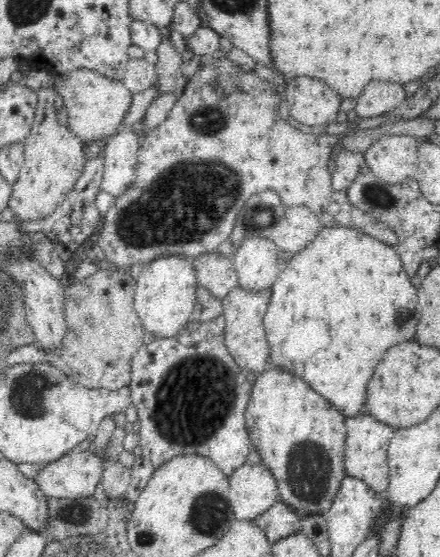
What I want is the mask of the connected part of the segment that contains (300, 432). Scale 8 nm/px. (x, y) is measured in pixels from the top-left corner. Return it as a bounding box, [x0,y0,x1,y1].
[245,367,348,516]

